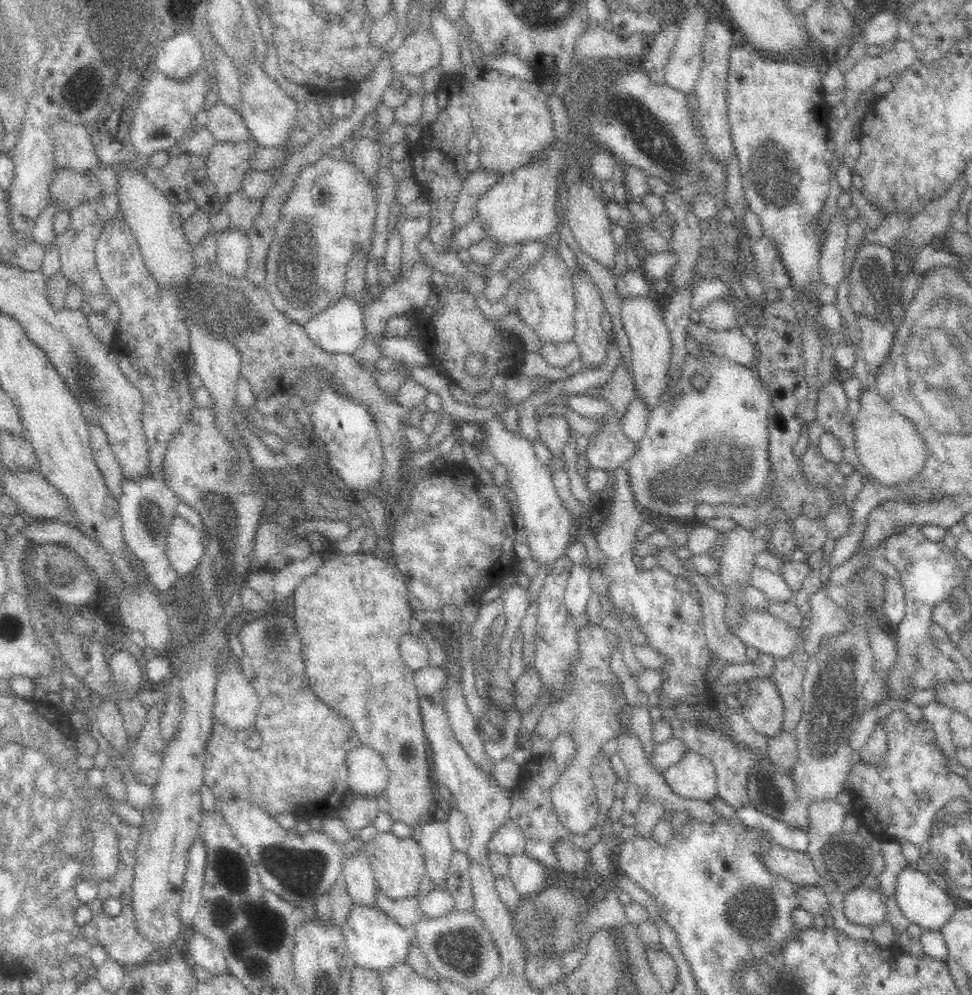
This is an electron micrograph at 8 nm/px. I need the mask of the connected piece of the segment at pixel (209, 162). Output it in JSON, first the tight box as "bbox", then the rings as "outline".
{"bbox":[205,140,257,207],"outline":[[[254,140],[237,145],[217,144],[205,159],[209,183],[222,207],[232,193],[241,190],[240,180],[251,170],[248,158],[257,148]]]}

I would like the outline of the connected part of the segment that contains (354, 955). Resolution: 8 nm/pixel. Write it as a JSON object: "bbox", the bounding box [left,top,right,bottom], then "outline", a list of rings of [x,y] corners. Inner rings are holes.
{"bbox":[341,905,410,970],"outline":[[[356,905],[341,927],[347,955],[354,966],[368,970],[384,970],[407,961],[410,939],[407,930],[375,907]]]}

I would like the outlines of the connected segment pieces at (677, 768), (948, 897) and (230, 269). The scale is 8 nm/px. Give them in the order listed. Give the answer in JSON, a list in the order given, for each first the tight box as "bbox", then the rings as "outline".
[{"bbox":[664,753,717,801],"outline":[[[686,753],[664,774],[674,794],[682,798],[712,801],[717,798],[715,768],[700,753]]]},{"bbox":[893,868,956,932],"outline":[[[906,868],[898,876],[893,896],[895,897],[895,904],[908,920],[908,923],[916,924],[922,928],[923,932],[941,930],[956,912],[954,890],[940,890],[928,875],[916,868]]]},{"bbox":[214,228,249,278],"outline":[[[232,228],[215,231],[214,235],[217,238],[215,264],[232,278],[245,277],[249,255],[247,235]]]}]

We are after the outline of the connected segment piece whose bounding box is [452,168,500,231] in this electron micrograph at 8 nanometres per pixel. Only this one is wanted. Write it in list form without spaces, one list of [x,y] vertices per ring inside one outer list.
[[[478,168],[470,171],[464,177],[460,190],[456,194],[452,212],[452,225],[454,230],[464,228],[475,216],[475,207],[478,198],[484,194],[491,186],[498,182],[500,176],[496,173],[484,173]]]

